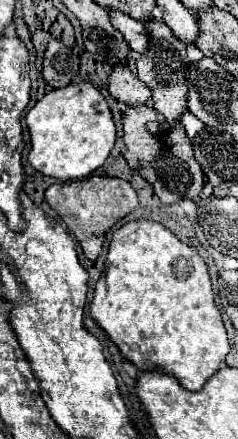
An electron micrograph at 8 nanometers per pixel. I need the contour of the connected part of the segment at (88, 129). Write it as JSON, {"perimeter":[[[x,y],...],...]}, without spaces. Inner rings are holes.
{"perimeter":[[[77,82],[65,88],[47,92],[25,116],[31,150],[27,154],[29,164],[59,180],[79,180],[97,170],[109,156],[115,144],[113,114],[91,82]]]}

